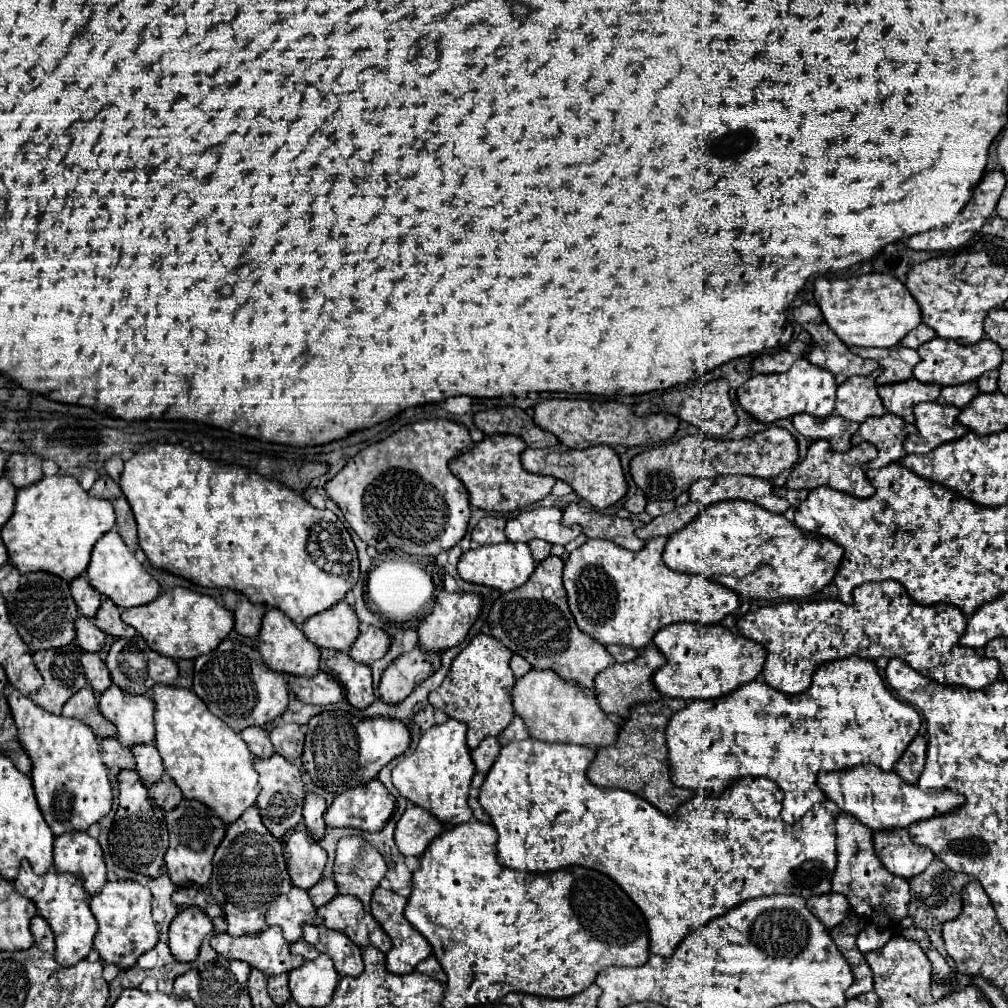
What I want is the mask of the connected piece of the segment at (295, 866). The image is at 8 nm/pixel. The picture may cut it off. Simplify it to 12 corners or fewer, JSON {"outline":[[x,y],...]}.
{"outline":[[305,827],[285,837],[293,885],[313,887],[327,863],[323,847]]}

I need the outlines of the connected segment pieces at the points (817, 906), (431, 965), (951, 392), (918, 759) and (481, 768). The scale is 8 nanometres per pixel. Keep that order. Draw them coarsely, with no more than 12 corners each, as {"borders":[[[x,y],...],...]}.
{"borders":[[[825,893],[807,899],[827,929],[847,917],[847,897]],[[433,955],[417,965],[419,973],[445,983],[447,975]],[[975,381],[941,389],[937,403],[963,409],[977,393]],[[915,737],[895,765],[907,781],[917,783],[927,757],[925,737]],[[495,737],[471,751],[477,767],[473,787],[481,787],[495,763],[501,745]]]}

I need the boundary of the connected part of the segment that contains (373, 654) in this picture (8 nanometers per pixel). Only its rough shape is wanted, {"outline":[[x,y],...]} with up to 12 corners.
{"outline":[[369,625],[347,655],[359,663],[381,659],[391,645],[383,629]]}

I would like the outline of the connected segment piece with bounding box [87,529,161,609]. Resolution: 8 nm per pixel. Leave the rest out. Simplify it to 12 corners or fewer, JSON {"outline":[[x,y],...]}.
{"outline":[[115,529],[95,543],[87,579],[125,609],[161,593]]}

